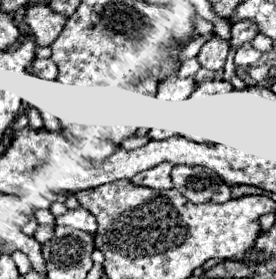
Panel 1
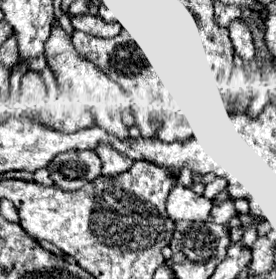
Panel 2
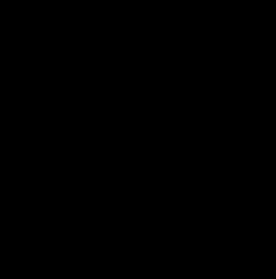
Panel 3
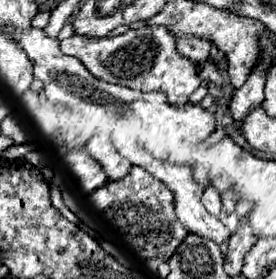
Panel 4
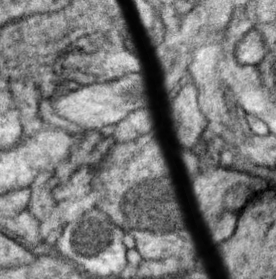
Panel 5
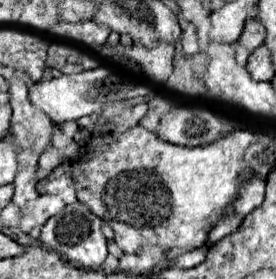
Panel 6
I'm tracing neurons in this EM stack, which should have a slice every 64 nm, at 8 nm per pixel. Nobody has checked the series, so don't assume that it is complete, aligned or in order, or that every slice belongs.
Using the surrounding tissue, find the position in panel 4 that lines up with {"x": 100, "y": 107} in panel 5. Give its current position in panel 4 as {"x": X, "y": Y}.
{"x": 182, "y": 130}

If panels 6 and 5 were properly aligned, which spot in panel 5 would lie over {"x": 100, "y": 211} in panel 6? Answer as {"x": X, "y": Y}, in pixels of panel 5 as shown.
{"x": 120, "y": 221}

